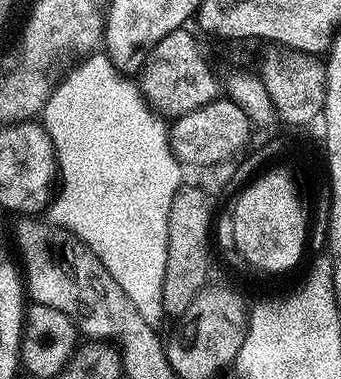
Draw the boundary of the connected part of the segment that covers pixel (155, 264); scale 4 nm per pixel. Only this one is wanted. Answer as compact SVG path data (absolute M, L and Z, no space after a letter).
M107 54L84 59L49 94L42 112L42 126L56 154L58 187L50 203L51 222L77 235L122 285L122 293L142 305L145 319L165 318L162 287L168 256L168 214L182 186L182 165L168 144L168 127L144 101L140 88L129 76L117 71Z

